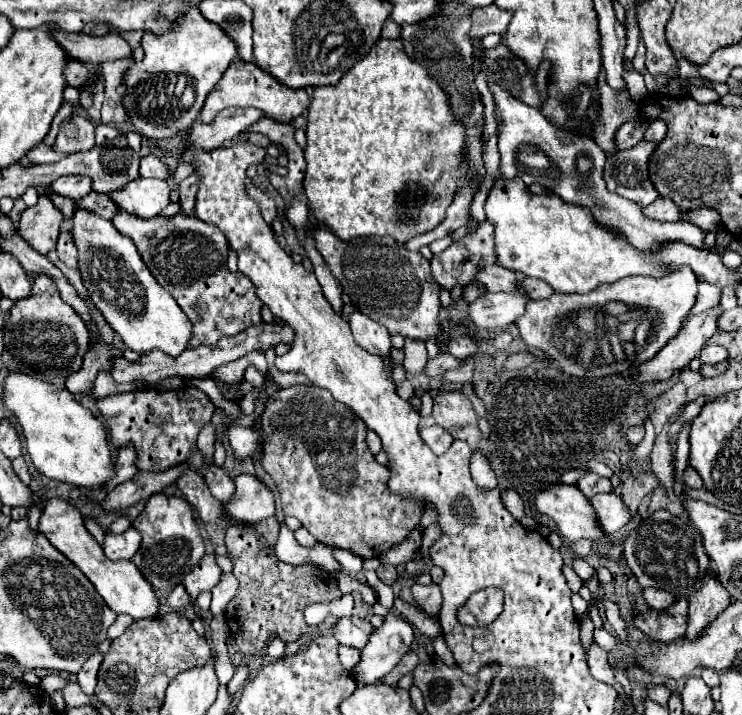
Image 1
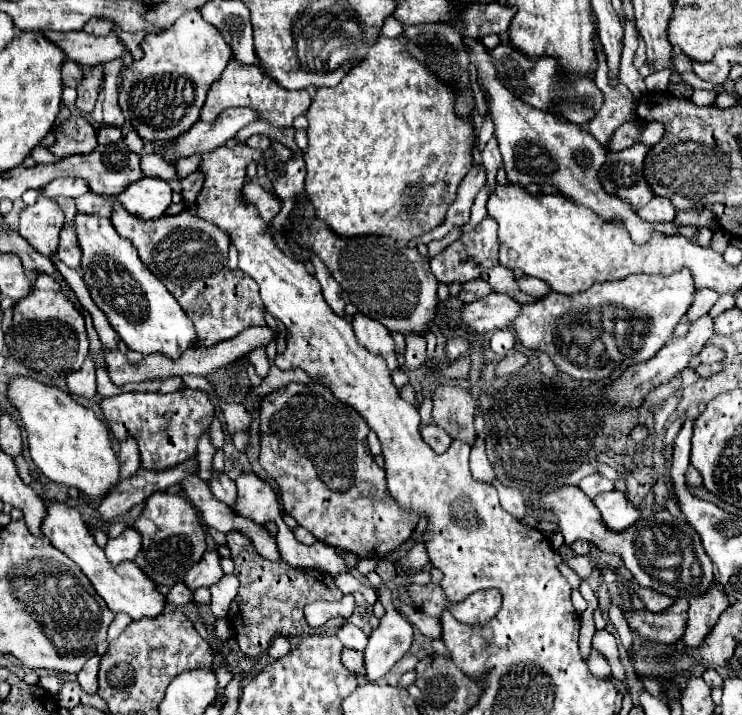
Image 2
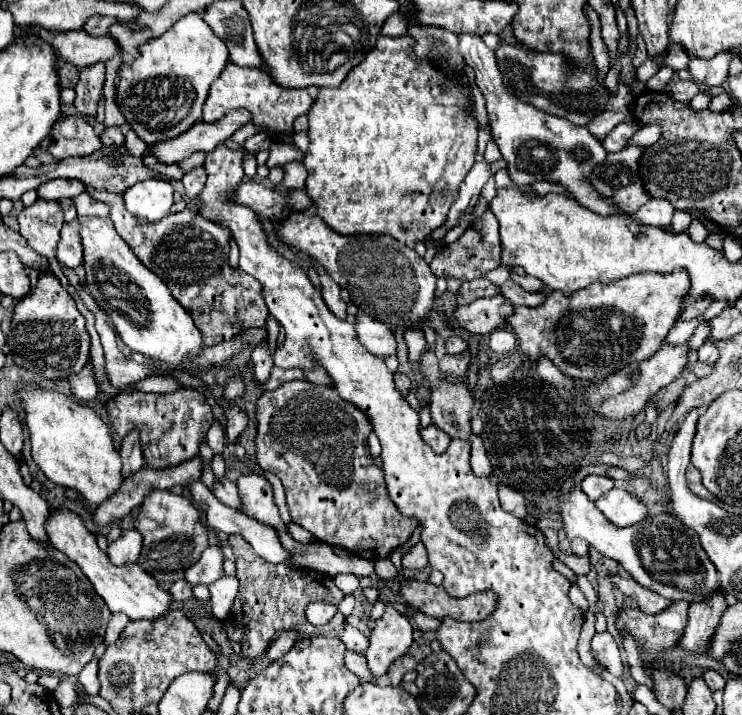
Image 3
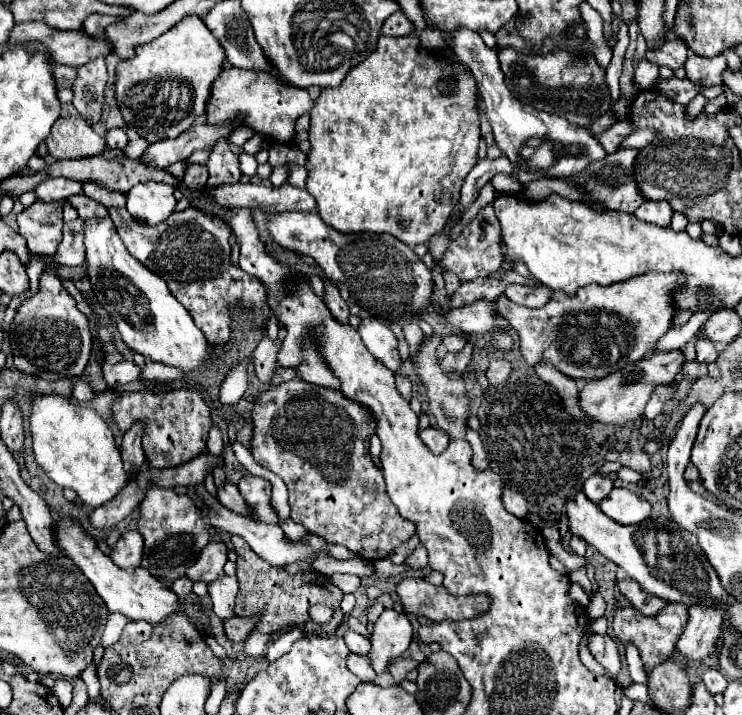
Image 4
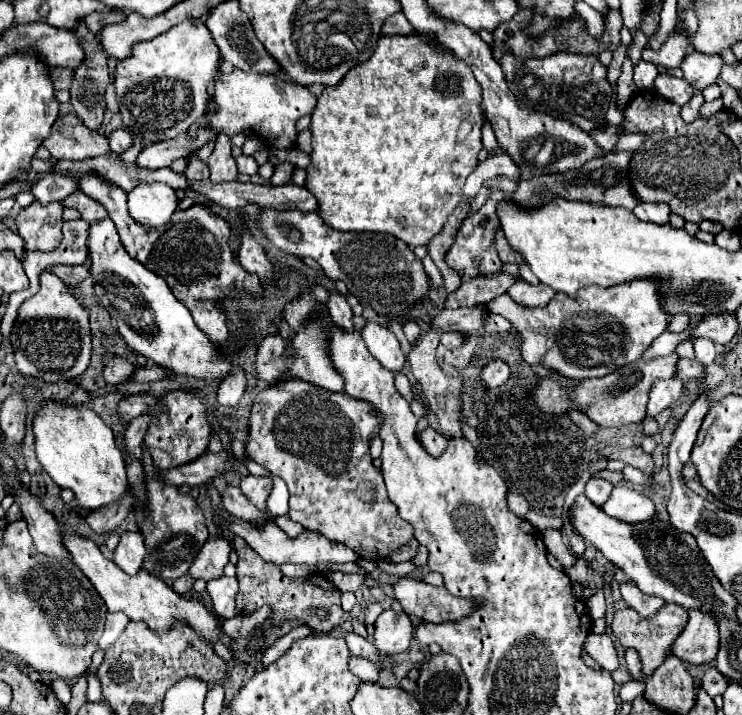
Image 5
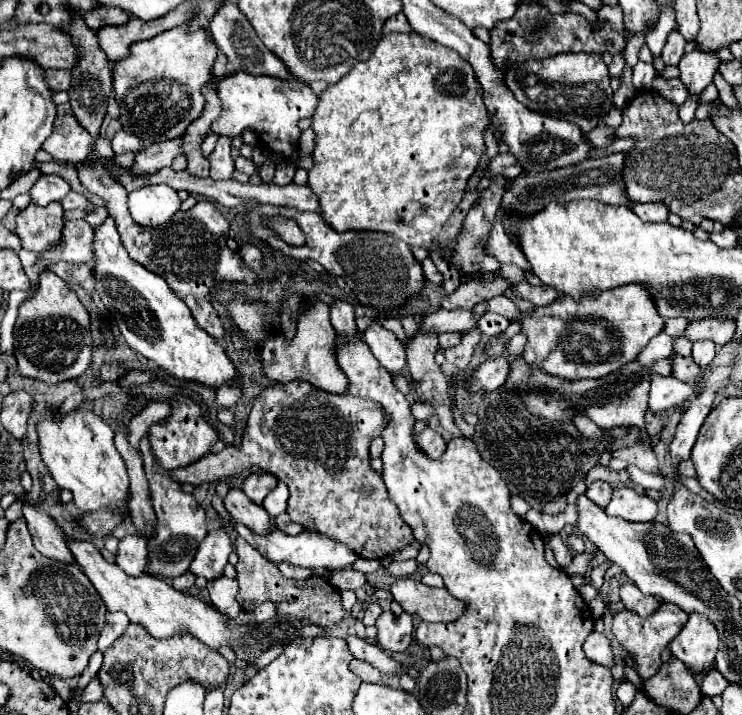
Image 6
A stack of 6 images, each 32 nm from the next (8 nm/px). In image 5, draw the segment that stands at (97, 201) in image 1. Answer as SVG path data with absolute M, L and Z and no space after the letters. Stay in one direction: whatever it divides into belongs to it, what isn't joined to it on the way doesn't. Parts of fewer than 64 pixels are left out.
M74 192L62 204L70 206L70 208L76 208L82 214L82 220L86 220L86 222L106 218L106 208L102 204L98 204L96 200L84 196L84 192Z

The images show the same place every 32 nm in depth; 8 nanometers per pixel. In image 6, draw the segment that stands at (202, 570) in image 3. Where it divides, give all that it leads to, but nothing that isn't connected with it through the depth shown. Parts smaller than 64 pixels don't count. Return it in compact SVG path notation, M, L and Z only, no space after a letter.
M218 528L204 538L204 544L200 544L190 564L190 572L202 578L220 578L224 566L228 564L230 552L232 552L232 542L228 534L222 528Z

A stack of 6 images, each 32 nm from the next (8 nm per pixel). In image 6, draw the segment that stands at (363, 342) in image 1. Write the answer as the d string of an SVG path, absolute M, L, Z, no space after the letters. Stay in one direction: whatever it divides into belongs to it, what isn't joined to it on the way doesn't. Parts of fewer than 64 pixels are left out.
M372 322L364 334L362 334L364 342L368 344L370 352L376 356L376 360L388 368L388 372L396 374L400 372L404 366L406 366L406 352L404 352L404 346L400 344L400 340L390 332L386 330L384 326Z

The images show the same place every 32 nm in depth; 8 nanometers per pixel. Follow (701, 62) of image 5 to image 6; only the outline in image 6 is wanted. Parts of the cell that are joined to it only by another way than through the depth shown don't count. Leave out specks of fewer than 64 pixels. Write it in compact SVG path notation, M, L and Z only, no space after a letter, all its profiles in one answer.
M692 50L682 56L678 70L680 70L680 80L686 84L688 92L700 94L708 84L714 82L716 72L720 70L720 58L716 54Z

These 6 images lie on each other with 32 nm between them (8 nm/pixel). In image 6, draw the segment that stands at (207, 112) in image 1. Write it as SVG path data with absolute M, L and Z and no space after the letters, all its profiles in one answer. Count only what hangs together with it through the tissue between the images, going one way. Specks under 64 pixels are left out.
M242 70L224 76L218 82L216 92L222 104L222 112L212 122L214 134L234 138L250 128L260 136L260 142L268 150L282 152L286 156L298 150L298 120L312 118L318 104L318 96L310 90L308 84L300 84L296 80L280 80L274 76L246 74Z

